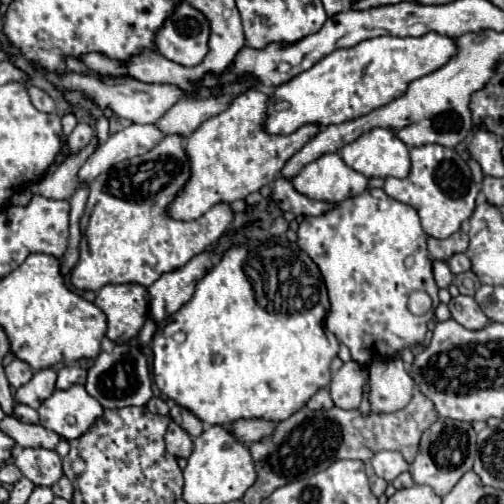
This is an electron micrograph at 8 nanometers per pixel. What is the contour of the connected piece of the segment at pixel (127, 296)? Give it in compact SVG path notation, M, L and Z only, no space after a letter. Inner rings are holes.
M137 283L105 285L97 291L95 305L107 315L107 337L113 343L127 343L147 321L149 295Z

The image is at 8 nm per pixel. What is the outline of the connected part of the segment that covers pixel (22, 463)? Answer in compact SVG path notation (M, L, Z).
M19 449L15 465L37 487L51 487L63 475L61 457L51 449Z

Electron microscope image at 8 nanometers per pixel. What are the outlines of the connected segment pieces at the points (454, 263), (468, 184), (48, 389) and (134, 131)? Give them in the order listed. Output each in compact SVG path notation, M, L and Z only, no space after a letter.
M463 253L453 255L453 257L447 261L447 265L449 265L449 269L451 269L455 275L457 275L457 273L465 273L465 271L471 269L471 261L469 261Z
M423 145L411 149L411 173L405 179L387 177L383 191L417 209L421 225L429 237L445 239L461 229L461 223L471 219L479 187L471 177L471 169L455 149L439 145Z
M39 369L33 373L33 379L25 385L21 385L15 393L15 399L19 403L25 403L33 409L37 409L43 399L47 399L55 391L55 381L57 381L57 371L53 369Z
M129 125L115 135L107 139L107 143L99 145L97 151L85 161L85 165L77 173L79 185L85 181L91 183L97 175L107 171L109 167L127 161L137 155L145 155L151 151L159 141L163 139L163 133L155 125Z

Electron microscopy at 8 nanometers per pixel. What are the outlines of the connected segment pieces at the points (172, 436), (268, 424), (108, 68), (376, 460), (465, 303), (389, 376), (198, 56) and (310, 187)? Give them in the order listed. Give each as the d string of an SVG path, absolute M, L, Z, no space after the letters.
M175 421L169 423L167 433L165 433L165 443L167 443L167 451L175 457L189 457L191 449L193 449L193 439L187 435L187 431L183 431Z
M239 419L239 421L233 423L233 433L243 443L255 443L255 441L271 435L271 431L275 431L275 427L277 427L275 421L265 421L265 419Z
M87 53L87 55L81 57L81 61L83 61L89 69L93 69L93 71L97 71L99 75L105 75L105 77L123 77L123 75L127 75L127 67L125 67L123 63L113 61L113 59L109 59L109 57L101 55L101 53Z
M379 451L379 453L375 453L373 459L371 459L371 467L373 467L377 477L383 477L389 483L395 477L399 477L403 471L409 469L407 461L397 451Z
M467 295L453 297L451 303L449 303L449 311L451 311L451 317L459 325L463 325L463 327L467 327L471 331L483 329L489 323L487 315L481 311L481 307L477 305L477 301L473 297L467 297Z
M401 359L371 363L369 381L371 411L393 413L407 407L407 403L411 403L413 399L415 381L411 379L411 375L407 375L405 363Z
M183 1L157 33L155 45L169 61L183 67L195 67L209 51L209 35L207 17Z
M337 153L321 155L291 179L293 187L317 201L337 203L367 189L367 177L353 171Z

